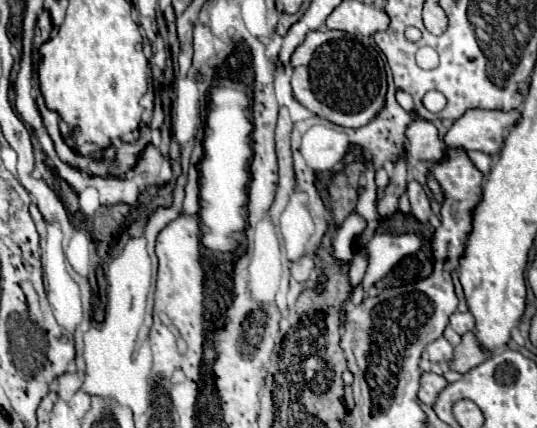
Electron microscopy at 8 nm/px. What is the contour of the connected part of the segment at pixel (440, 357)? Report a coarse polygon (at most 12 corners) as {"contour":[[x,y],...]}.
{"contour":[[444,337],[428,343],[432,363],[452,359],[452,345]]}

